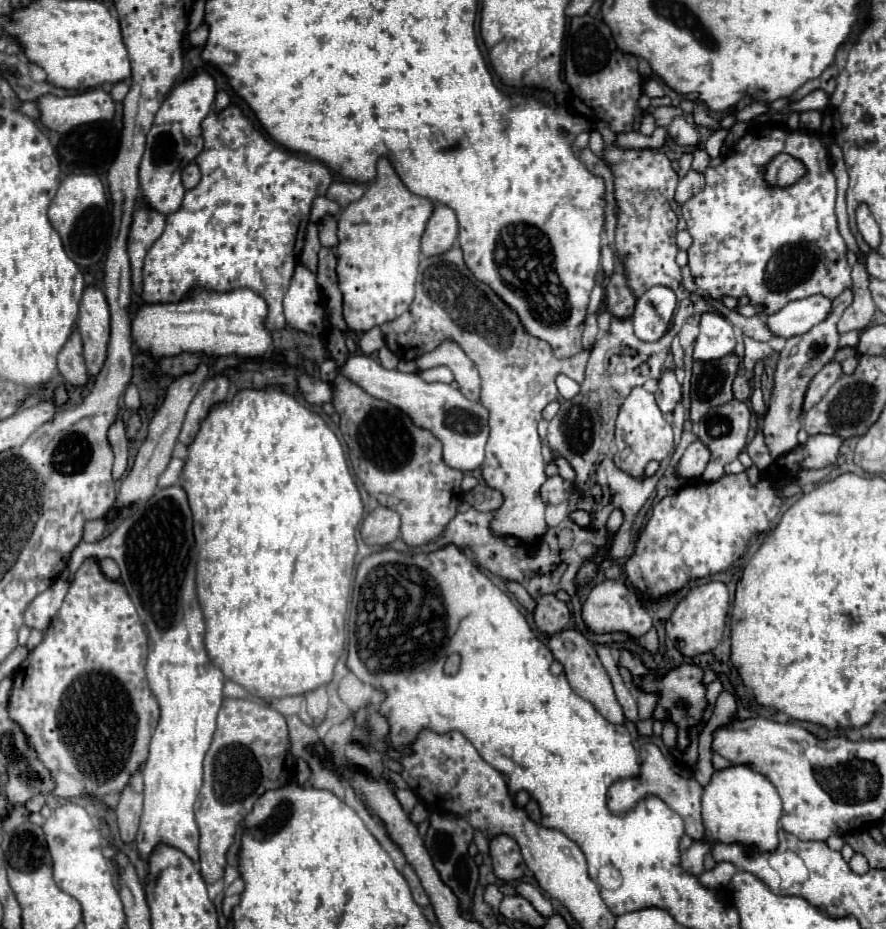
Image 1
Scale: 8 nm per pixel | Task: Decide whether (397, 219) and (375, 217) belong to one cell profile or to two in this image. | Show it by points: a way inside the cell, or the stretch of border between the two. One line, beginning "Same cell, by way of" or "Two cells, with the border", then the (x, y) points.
Same cell, by way of (386, 213)

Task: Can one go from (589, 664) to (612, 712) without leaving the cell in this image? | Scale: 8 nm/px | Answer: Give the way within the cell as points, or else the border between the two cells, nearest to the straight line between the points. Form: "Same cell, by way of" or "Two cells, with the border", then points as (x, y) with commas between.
Same cell, by way of (598, 693)

